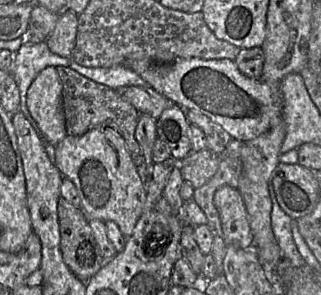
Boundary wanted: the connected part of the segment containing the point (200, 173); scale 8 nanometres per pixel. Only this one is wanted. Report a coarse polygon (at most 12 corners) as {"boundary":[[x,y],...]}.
{"boundary":[[208,149],[178,162],[183,180],[194,189],[218,169],[218,155]]}

